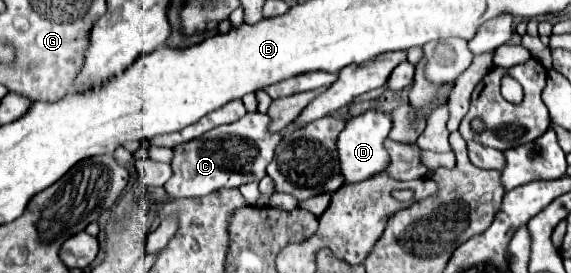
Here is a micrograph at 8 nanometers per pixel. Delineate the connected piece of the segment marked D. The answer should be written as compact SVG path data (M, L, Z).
M368 110L346 122L346 128L338 136L340 168L342 168L346 182L360 182L386 170L386 166L390 164L390 156L384 148L384 140L388 138L390 130L392 130L392 116L386 112L378 112L378 110Z

